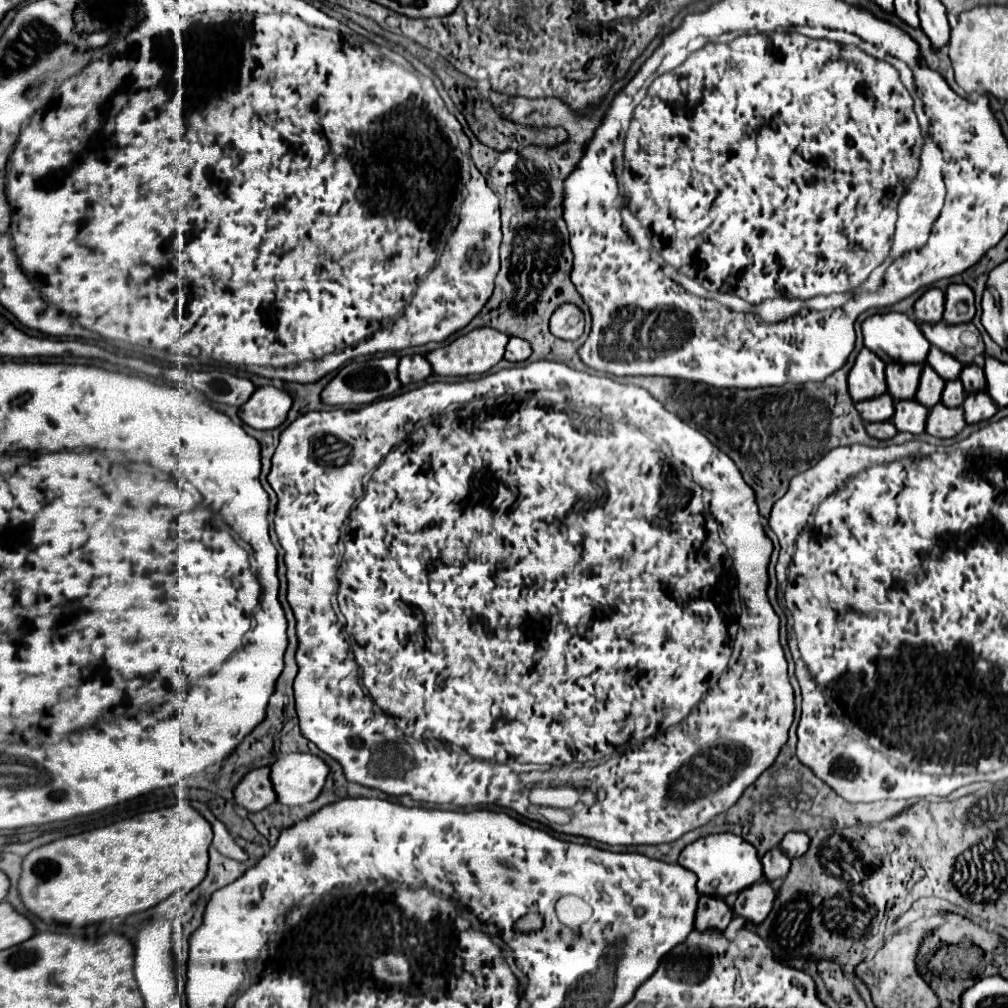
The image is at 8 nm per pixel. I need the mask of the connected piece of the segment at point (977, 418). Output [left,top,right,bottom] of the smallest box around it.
[963,392,997,424]

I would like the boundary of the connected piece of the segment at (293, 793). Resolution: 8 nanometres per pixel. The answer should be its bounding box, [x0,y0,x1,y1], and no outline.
[269,752,329,806]

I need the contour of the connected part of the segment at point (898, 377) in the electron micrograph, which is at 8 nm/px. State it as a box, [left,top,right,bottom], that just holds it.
[885,364,923,400]

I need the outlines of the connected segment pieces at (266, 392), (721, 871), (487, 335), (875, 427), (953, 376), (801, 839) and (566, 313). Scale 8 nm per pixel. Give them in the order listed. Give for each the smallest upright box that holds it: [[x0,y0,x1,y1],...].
[[239,386,291,430],[679,834,763,898],[425,328,509,376],[867,420,897,440],[927,348,963,380],[779,832,811,858],[549,304,585,340]]

